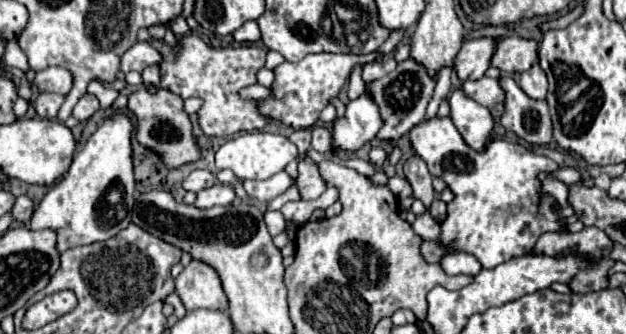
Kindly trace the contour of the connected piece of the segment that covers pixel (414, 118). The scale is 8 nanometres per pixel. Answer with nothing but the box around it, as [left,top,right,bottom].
[366,58,436,142]

